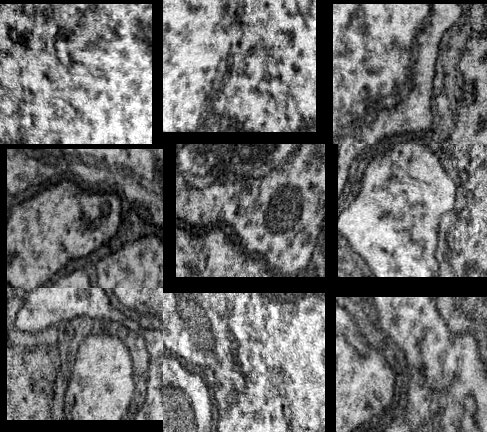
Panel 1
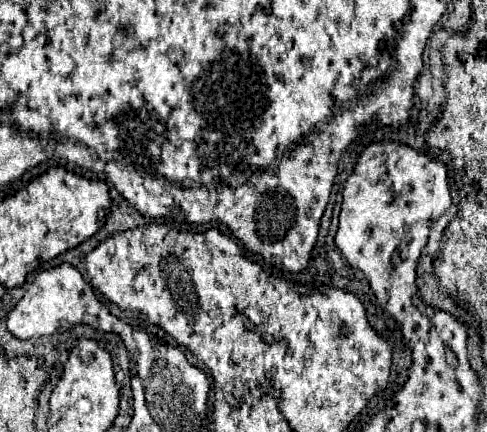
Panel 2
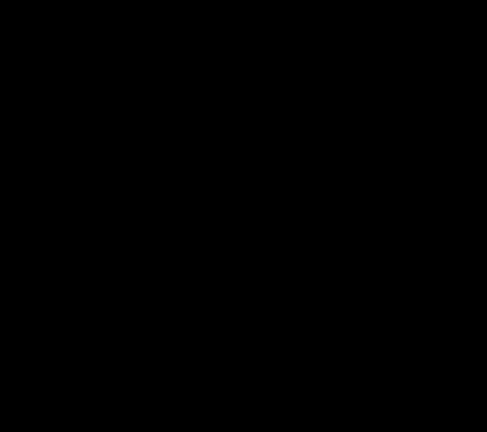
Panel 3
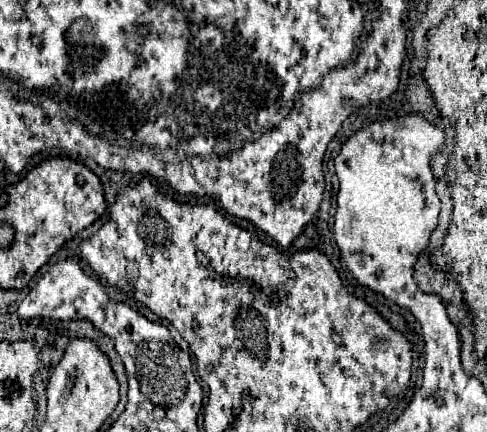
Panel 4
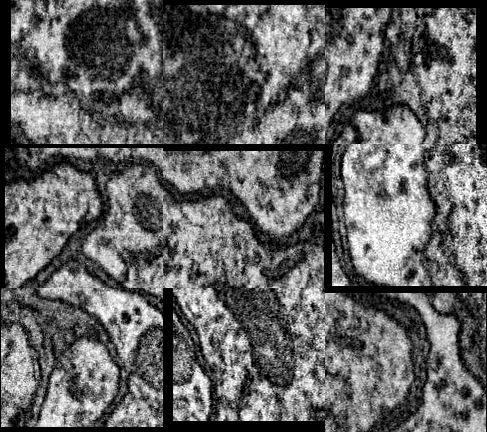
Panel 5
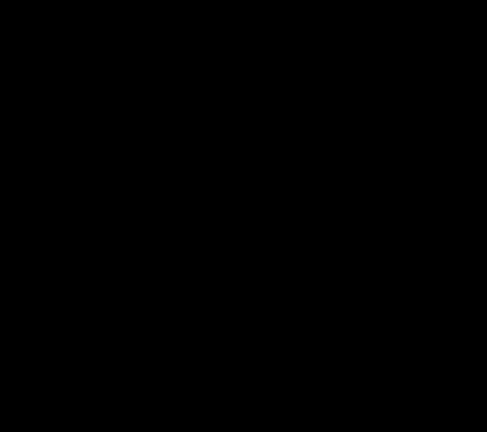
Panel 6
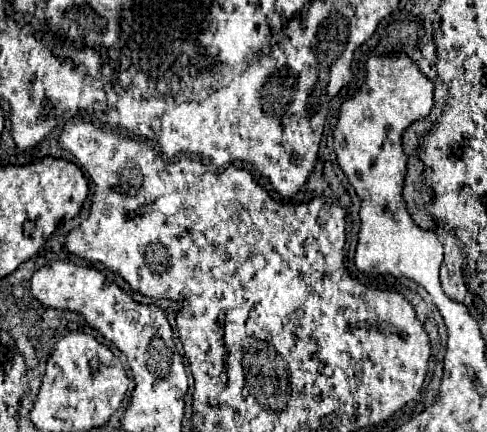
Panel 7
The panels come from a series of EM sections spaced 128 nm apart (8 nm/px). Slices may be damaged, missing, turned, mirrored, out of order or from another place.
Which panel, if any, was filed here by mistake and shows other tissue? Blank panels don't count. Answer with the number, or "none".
none

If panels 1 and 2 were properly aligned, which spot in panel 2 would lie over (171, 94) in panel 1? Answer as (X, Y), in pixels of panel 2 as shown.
(178, 107)

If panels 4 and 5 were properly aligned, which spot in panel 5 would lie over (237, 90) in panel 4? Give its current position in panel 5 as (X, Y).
(238, 95)

